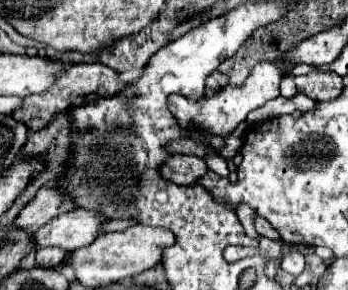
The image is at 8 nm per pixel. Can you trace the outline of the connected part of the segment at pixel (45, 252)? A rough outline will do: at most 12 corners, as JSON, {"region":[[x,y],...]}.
{"region":[[56,247],[36,251],[36,265],[54,267],[64,259],[64,251]]}

